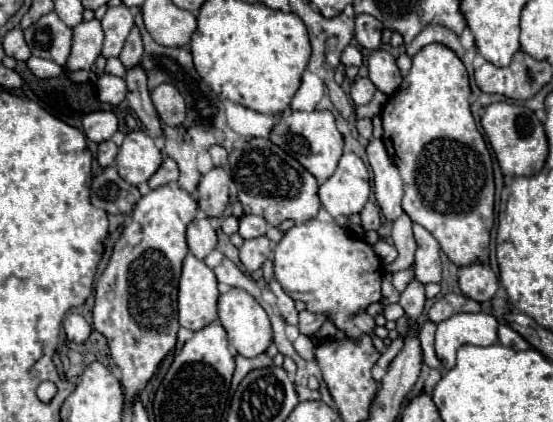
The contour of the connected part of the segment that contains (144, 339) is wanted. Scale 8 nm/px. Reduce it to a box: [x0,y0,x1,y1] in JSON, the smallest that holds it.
[93,185,197,401]

